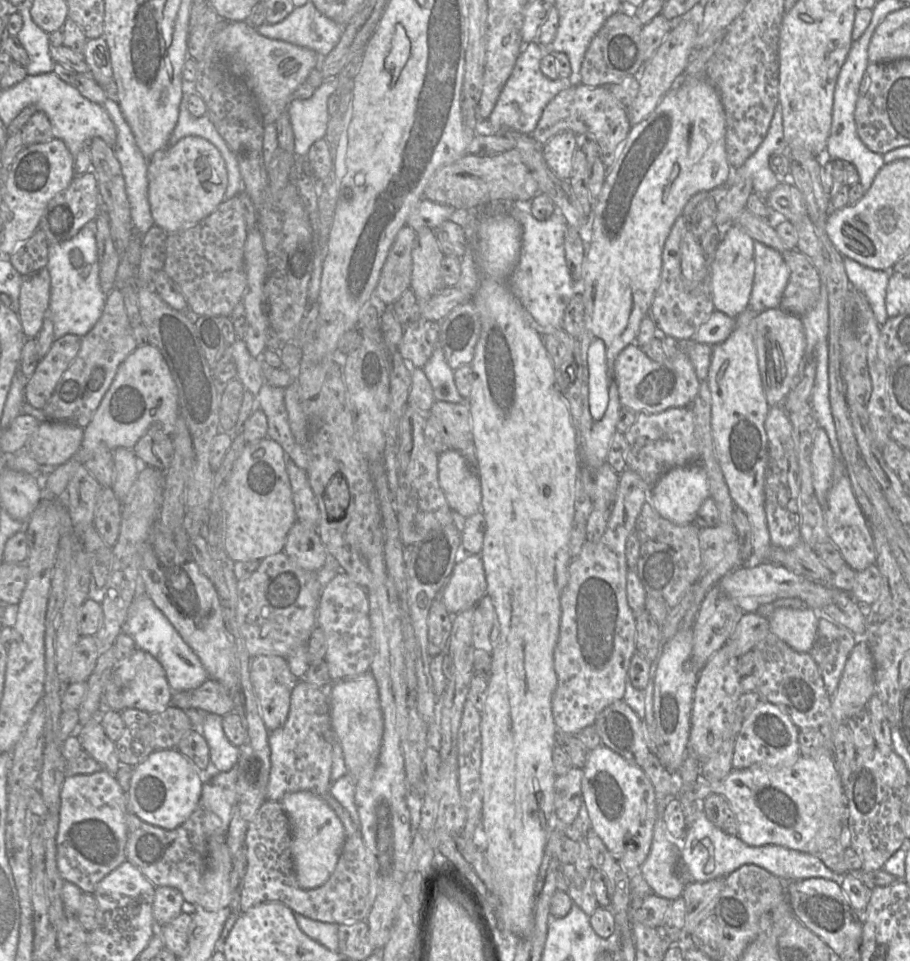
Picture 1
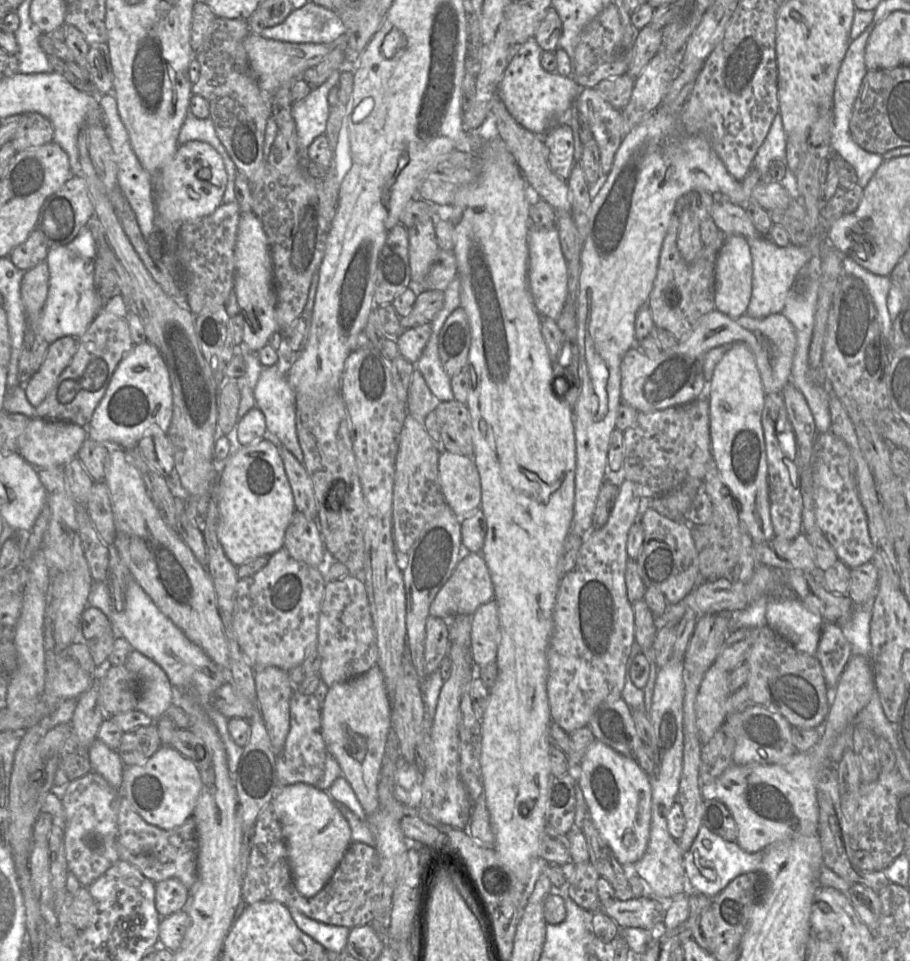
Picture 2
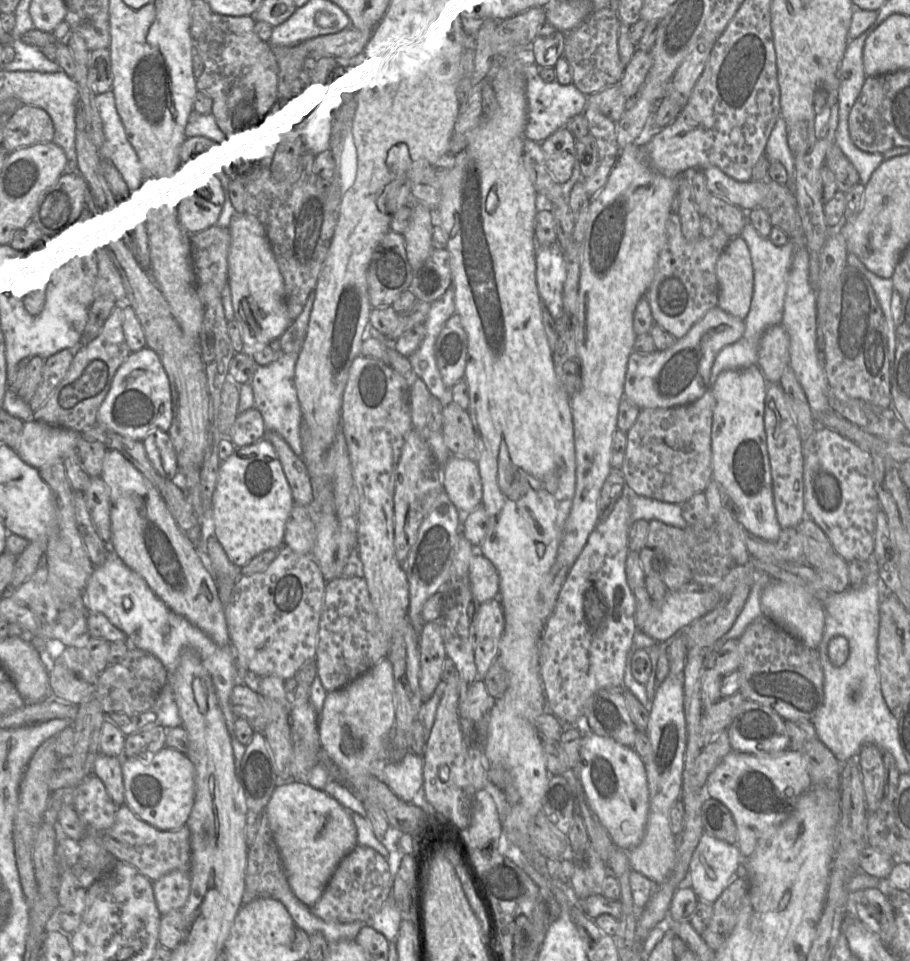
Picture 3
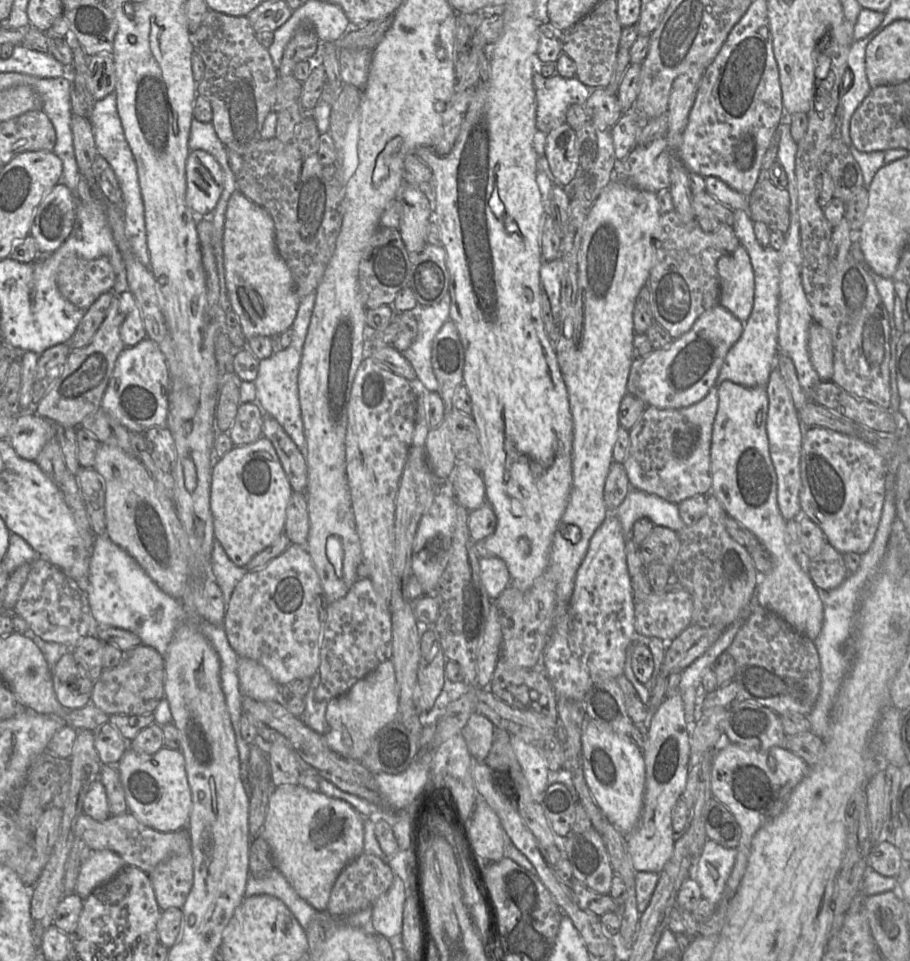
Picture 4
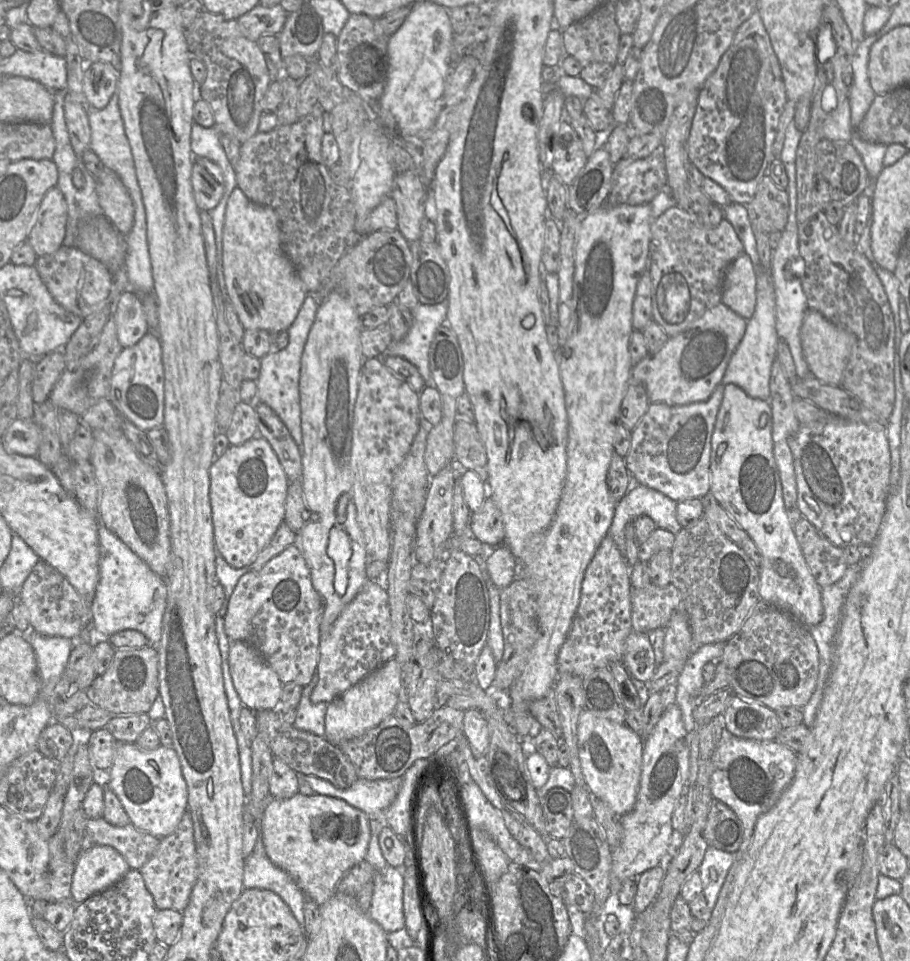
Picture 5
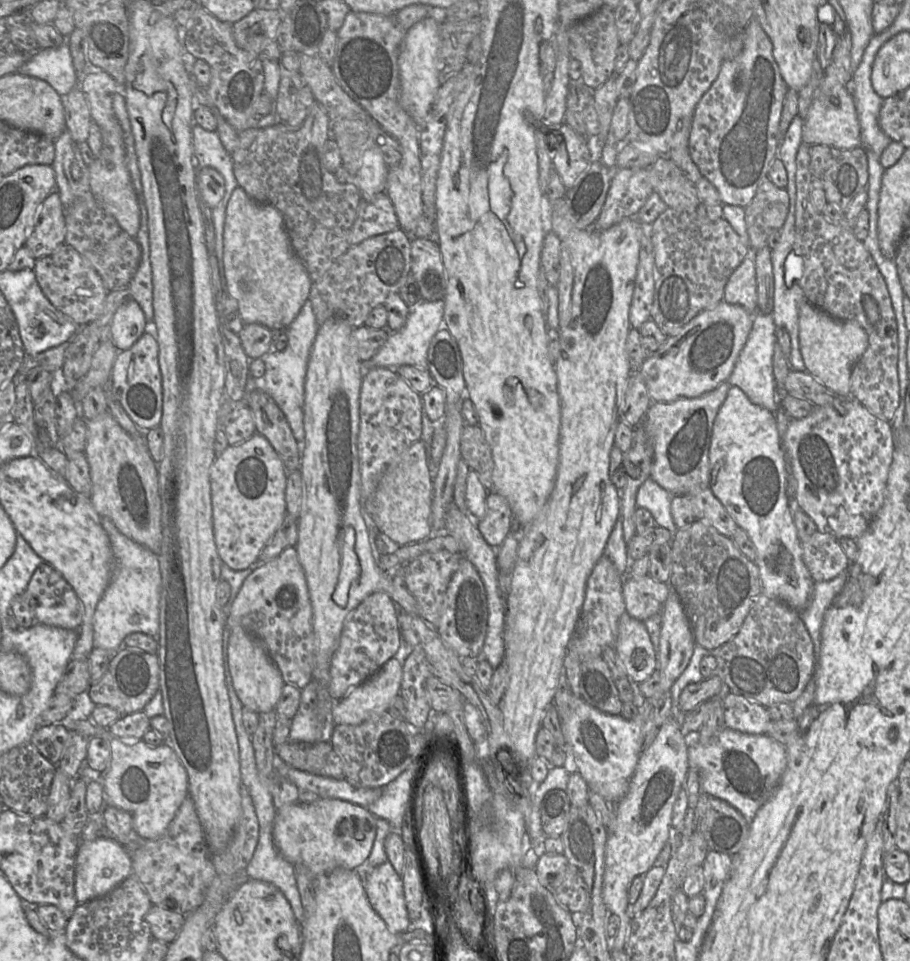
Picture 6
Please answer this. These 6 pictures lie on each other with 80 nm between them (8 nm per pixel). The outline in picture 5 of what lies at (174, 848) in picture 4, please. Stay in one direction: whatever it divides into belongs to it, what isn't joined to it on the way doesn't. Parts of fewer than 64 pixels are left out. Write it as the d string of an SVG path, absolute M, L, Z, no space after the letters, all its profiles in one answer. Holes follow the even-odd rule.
M103 817L88 819L86 823L86 834L95 845L104 845L114 848L128 863L130 869L139 870L154 854L160 840L150 834L138 830L132 823L125 826L113 826Z

